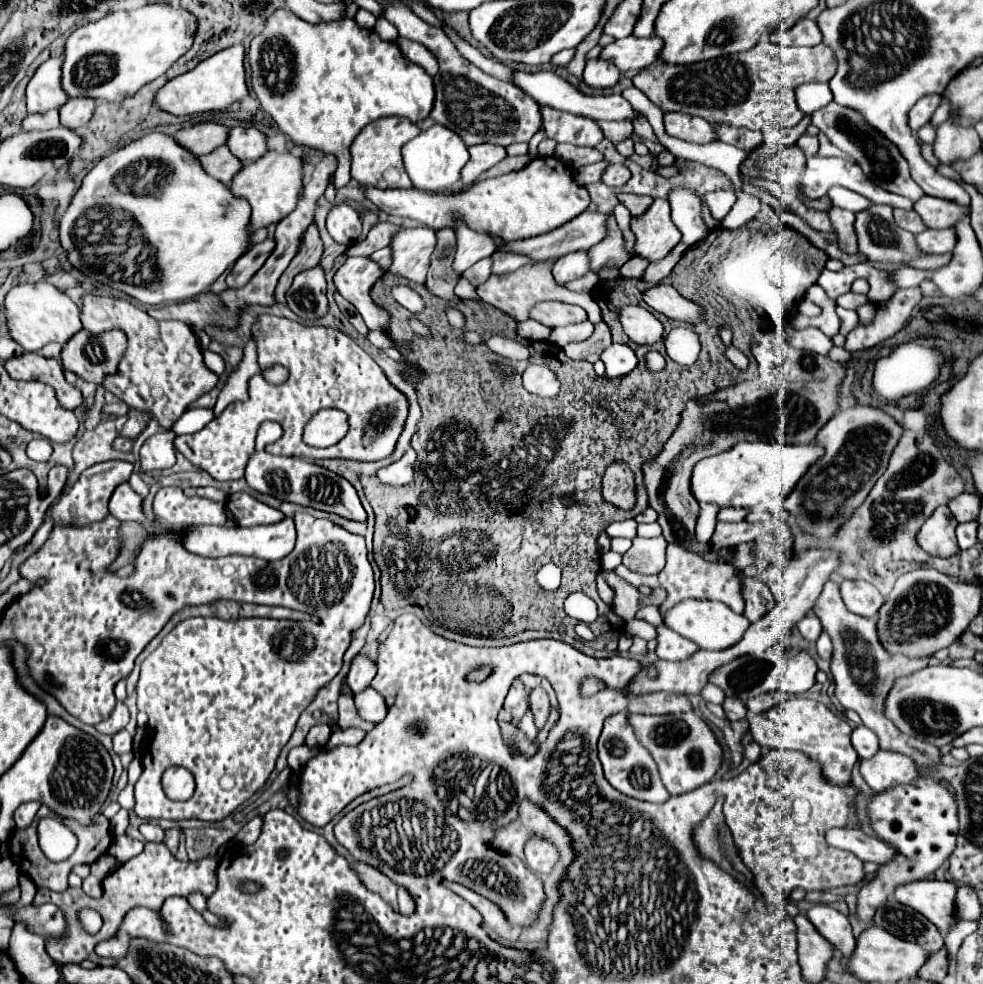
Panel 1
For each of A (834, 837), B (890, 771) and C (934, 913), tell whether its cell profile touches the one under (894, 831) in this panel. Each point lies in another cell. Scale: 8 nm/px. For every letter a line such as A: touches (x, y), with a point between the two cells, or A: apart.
A: touches (891, 846)
B: touches (898, 784)
C: touches (908, 882)

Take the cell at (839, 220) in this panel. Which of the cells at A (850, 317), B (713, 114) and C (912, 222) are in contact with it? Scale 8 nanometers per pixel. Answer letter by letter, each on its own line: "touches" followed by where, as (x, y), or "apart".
A: apart
B: apart
C: apart

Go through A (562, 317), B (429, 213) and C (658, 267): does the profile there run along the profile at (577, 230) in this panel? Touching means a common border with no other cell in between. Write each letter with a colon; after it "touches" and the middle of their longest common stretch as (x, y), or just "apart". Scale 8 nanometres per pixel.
A: apart
B: touches (548, 230)
C: apart

